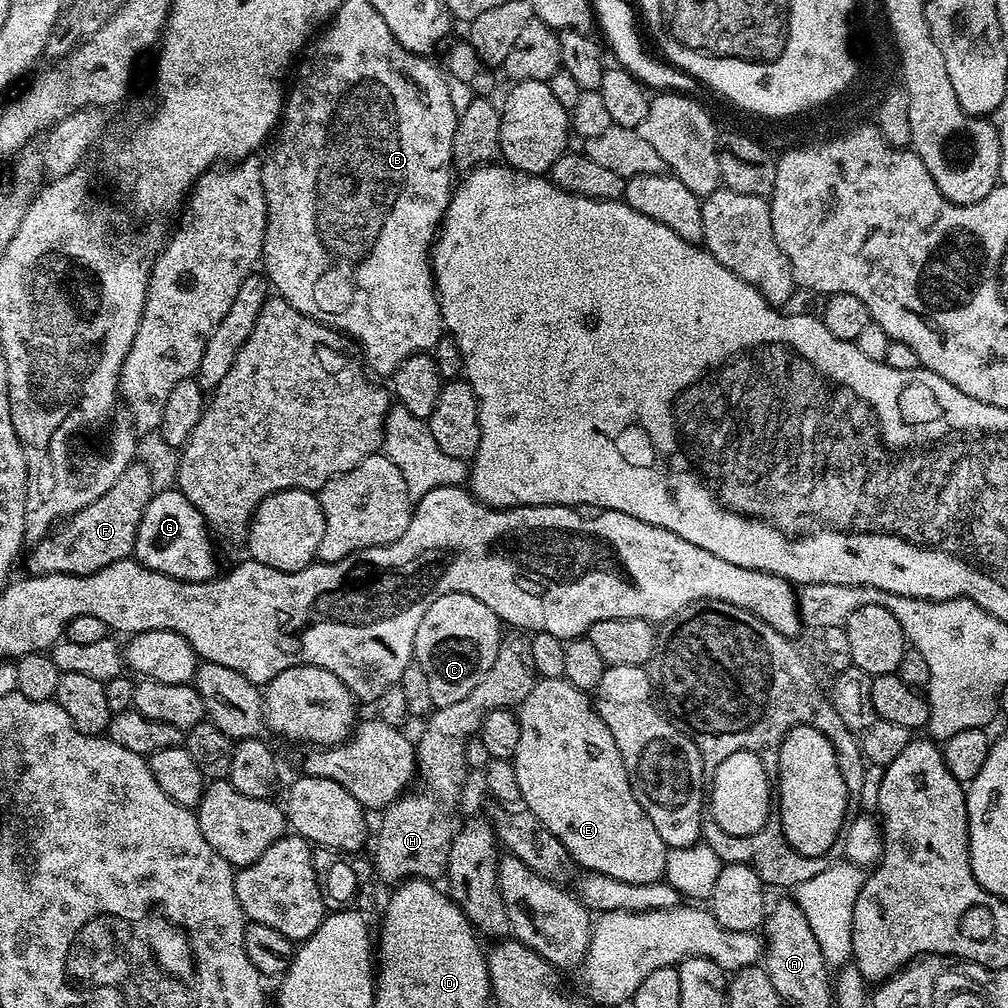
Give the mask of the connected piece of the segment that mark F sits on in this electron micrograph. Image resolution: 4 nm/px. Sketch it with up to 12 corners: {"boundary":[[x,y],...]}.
{"boundary":[[133,461],[31,547],[31,575],[85,576],[133,555],[155,492]]}

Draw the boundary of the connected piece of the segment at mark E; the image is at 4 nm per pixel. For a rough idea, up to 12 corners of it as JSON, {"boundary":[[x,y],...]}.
{"boundary":[[540,678],[520,704],[523,807],[581,869],[664,880],[593,697]]}

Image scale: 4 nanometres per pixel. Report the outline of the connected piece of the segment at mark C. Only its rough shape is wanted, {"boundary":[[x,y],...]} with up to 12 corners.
{"boundary":[[451,592],[412,637],[433,705],[458,702],[498,658],[502,621]]}

